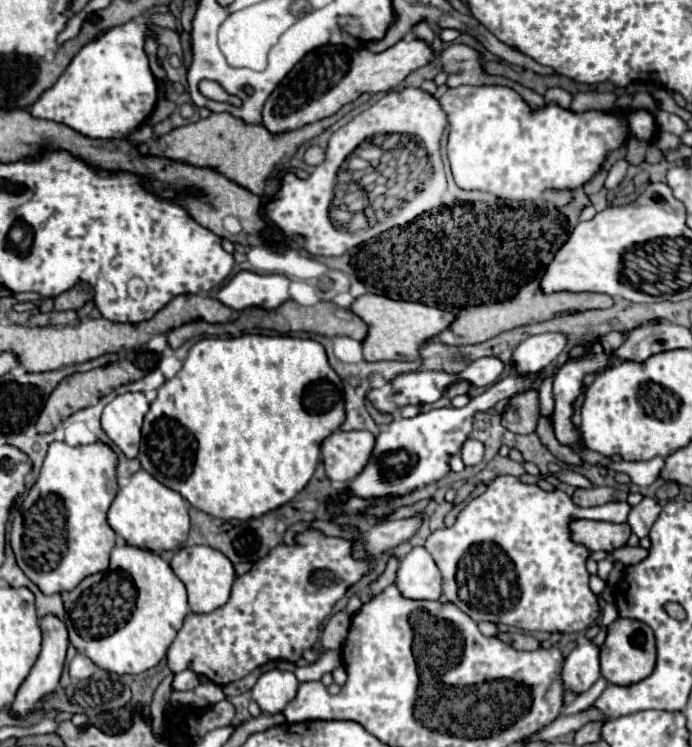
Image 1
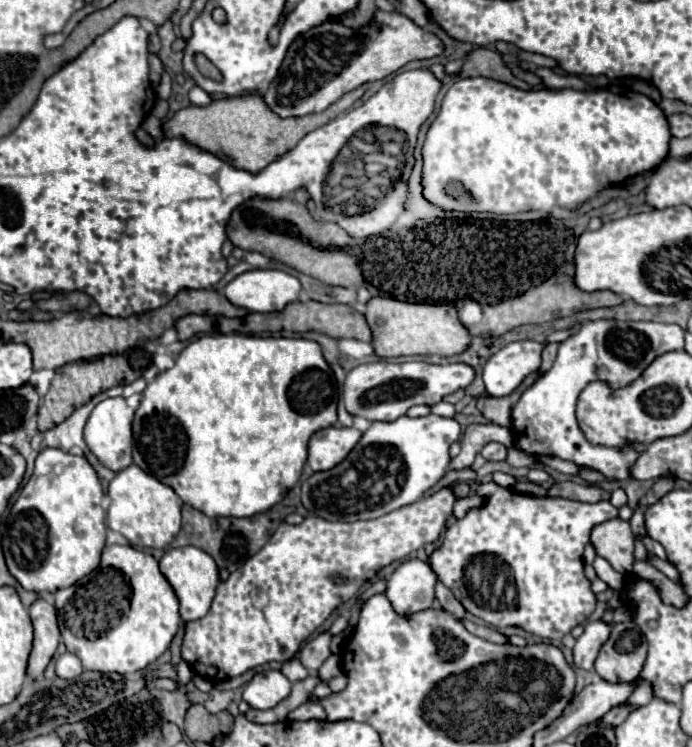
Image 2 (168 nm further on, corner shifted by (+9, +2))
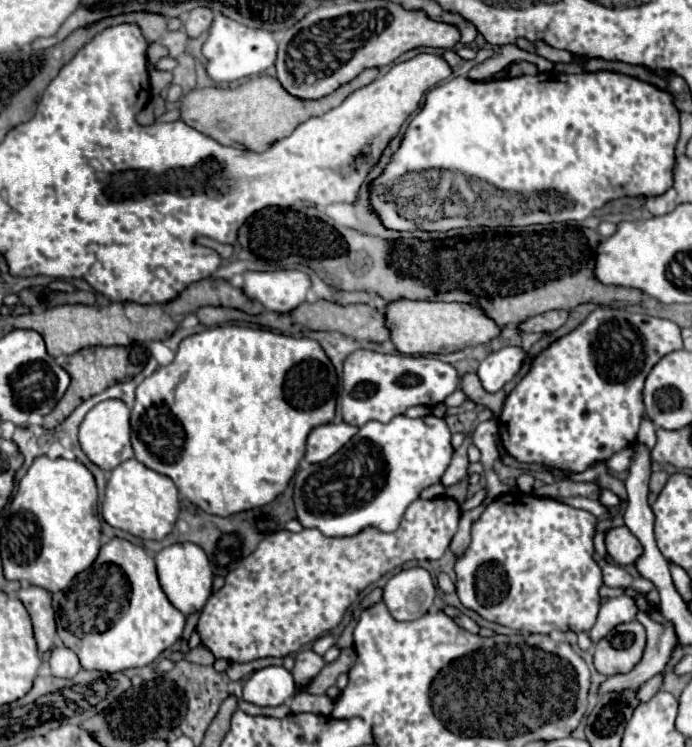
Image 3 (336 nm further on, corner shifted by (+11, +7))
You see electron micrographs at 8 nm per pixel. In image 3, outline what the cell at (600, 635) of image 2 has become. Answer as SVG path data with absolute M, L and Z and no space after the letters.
M620 595L620 597L614 597L614 599L606 599L602 603L602 607L600 607L596 625L590 631L592 641L594 643L600 641L602 637L606 637L620 623L634 621L636 619L636 611L638 611L638 605L628 595Z

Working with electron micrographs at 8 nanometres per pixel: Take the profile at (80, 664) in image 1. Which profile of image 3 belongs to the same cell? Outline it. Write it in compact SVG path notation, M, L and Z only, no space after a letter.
M56 647L52 649L50 657L50 669L54 677L72 677L80 671L80 661L74 651L68 647Z

